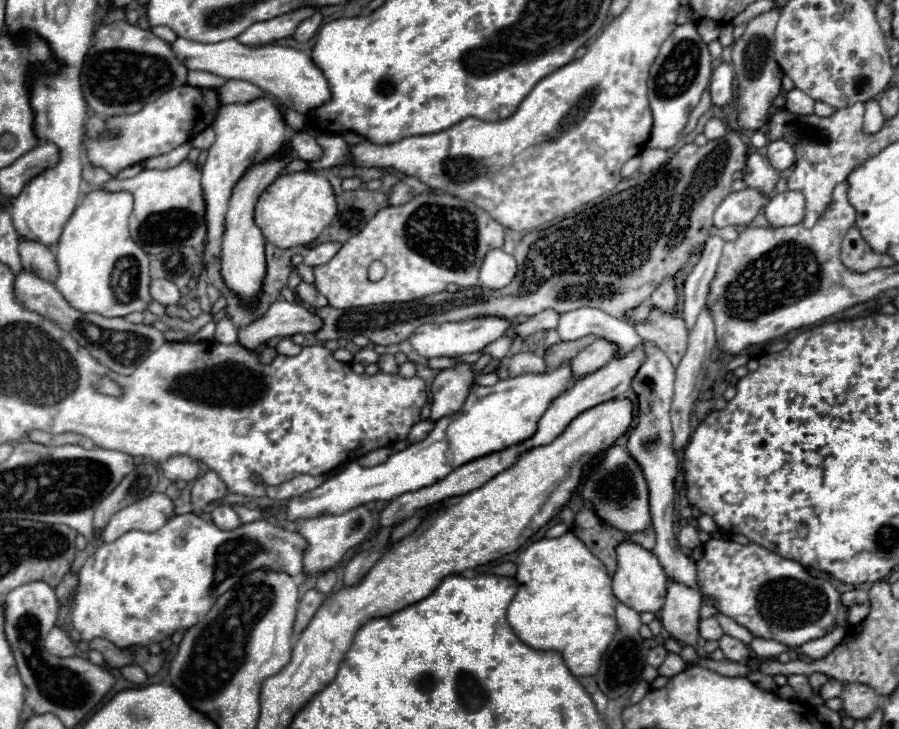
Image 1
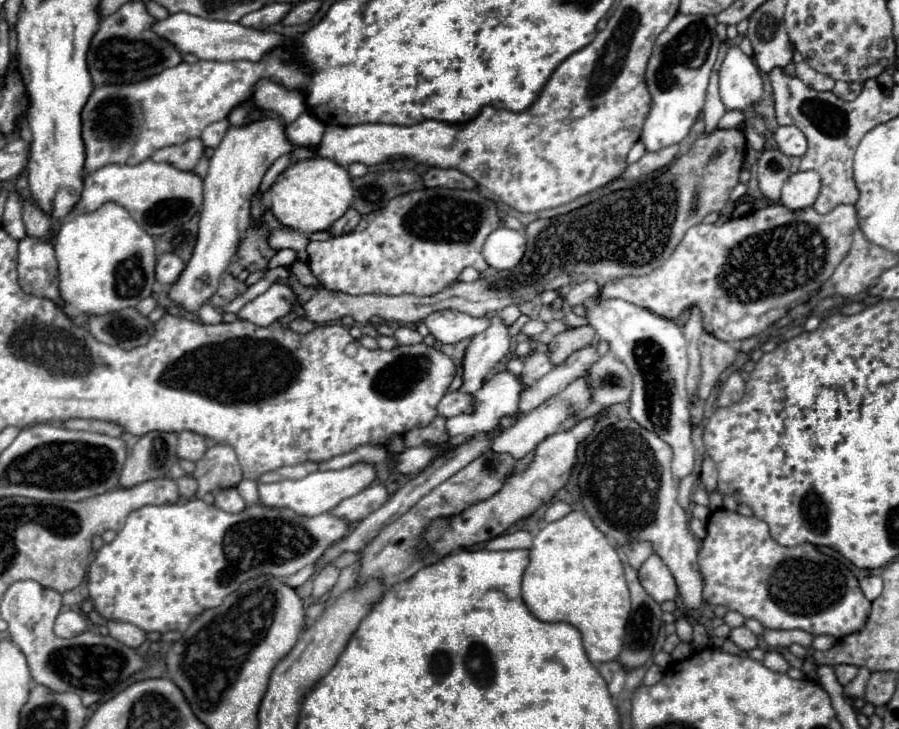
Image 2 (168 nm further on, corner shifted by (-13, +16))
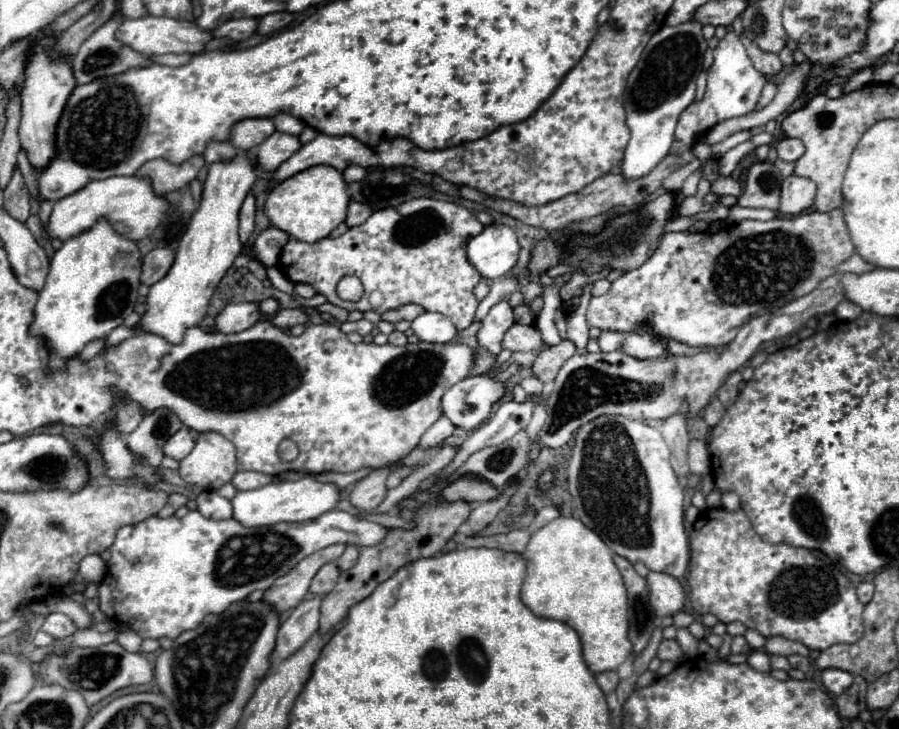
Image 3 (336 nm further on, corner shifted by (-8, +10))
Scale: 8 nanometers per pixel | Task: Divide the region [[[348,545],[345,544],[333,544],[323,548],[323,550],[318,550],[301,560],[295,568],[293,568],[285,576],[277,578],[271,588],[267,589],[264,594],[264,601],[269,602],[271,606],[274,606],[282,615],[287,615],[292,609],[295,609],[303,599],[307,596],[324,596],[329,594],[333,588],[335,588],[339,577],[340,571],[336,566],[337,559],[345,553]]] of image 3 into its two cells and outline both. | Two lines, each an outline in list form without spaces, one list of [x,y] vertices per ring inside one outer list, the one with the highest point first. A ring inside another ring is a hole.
[[[333,544],[304,558],[285,576],[277,578],[265,591],[264,601],[274,606],[280,614],[287,615],[309,596],[311,581],[319,569],[325,564],[336,563],[347,547],[345,544]]]
[[[329,563],[322,566],[315,574],[309,588],[309,596],[324,596],[329,594],[335,588],[340,577],[336,563]]]

